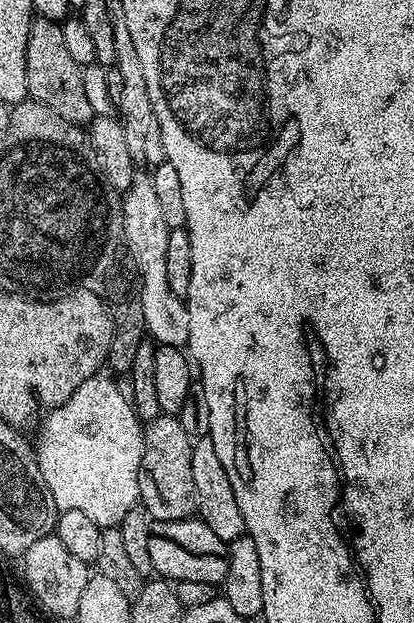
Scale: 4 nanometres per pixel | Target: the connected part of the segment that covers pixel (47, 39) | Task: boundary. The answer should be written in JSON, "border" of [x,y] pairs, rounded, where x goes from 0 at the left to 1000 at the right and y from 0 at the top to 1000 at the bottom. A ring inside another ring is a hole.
{"border":[[[87,27],[70,45],[70,77],[60,77],[60,116],[70,122],[68,152],[82,162],[116,170],[147,193],[174,196],[179,202],[200,205],[229,188],[225,173],[215,173],[215,161],[205,156],[205,141],[196,135],[196,109],[186,96],[174,96],[157,79],[157,63],[147,59],[147,40],[128,32]]]}

